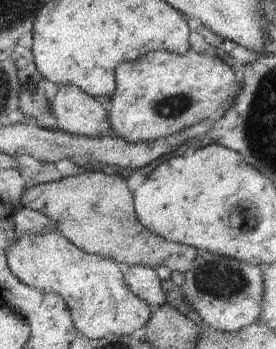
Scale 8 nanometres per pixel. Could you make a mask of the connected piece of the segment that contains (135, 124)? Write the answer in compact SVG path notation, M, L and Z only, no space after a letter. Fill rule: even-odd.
M193 49L187 51L186 55L178 55L169 51L155 51L145 57L145 59L139 59L137 63L123 63L123 67L119 67L118 77L118 89L117 92L109 99L106 100L107 109L110 113L110 123L114 135L123 136L132 141L149 142L156 141L162 138L169 138L173 133L180 133L184 129L192 127L205 119L214 120L219 115L225 113L228 109L221 109L221 105L226 102L231 102L235 95L237 95L240 89L240 83L237 80L234 70L219 56L215 54L205 54L204 52L195 52Z

